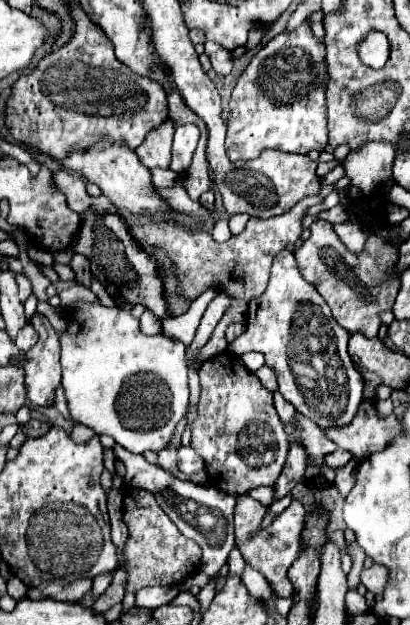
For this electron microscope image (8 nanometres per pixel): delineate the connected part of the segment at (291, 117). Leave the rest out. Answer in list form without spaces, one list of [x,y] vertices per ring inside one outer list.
[[[302,23],[292,33],[280,33],[256,53],[256,57],[238,79],[230,97],[226,149],[232,161],[254,159],[264,149],[280,149],[284,153],[308,153],[312,149],[324,151],[328,145],[324,129],[324,81],[328,81],[328,73],[324,69],[324,53],[324,43],[312,35],[306,23]]]

